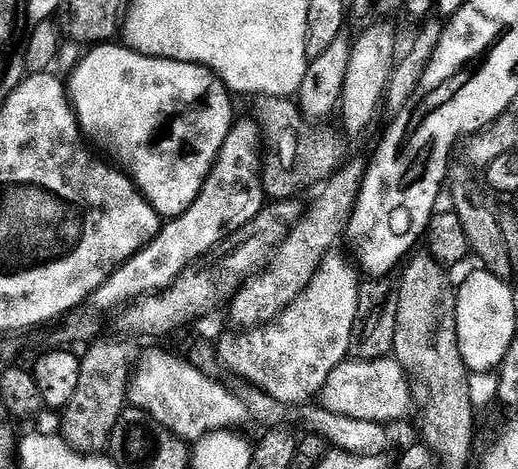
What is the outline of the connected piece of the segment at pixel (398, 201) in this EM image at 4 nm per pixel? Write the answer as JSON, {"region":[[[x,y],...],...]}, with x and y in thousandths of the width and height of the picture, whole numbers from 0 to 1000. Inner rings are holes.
{"region":[[[764,273],[749,279],[730,311],[730,326],[712,343],[701,397],[668,493],[668,512],[674,512],[685,542],[681,548],[687,559],[691,554],[689,565],[703,580],[708,578],[707,584],[712,591],[732,597],[747,591],[745,584],[761,571],[764,576],[766,567],[797,535],[795,525],[807,507],[813,510],[824,497],[830,471],[846,443],[842,435],[851,409],[855,416],[857,394],[867,377],[865,341],[873,316],[890,294],[911,290],[903,277],[876,277],[876,286],[869,286],[869,277],[859,284],[844,279],[840,288],[830,324],[830,384],[813,401],[776,405],[780,375],[768,333],[784,294],[780,279]]]}

